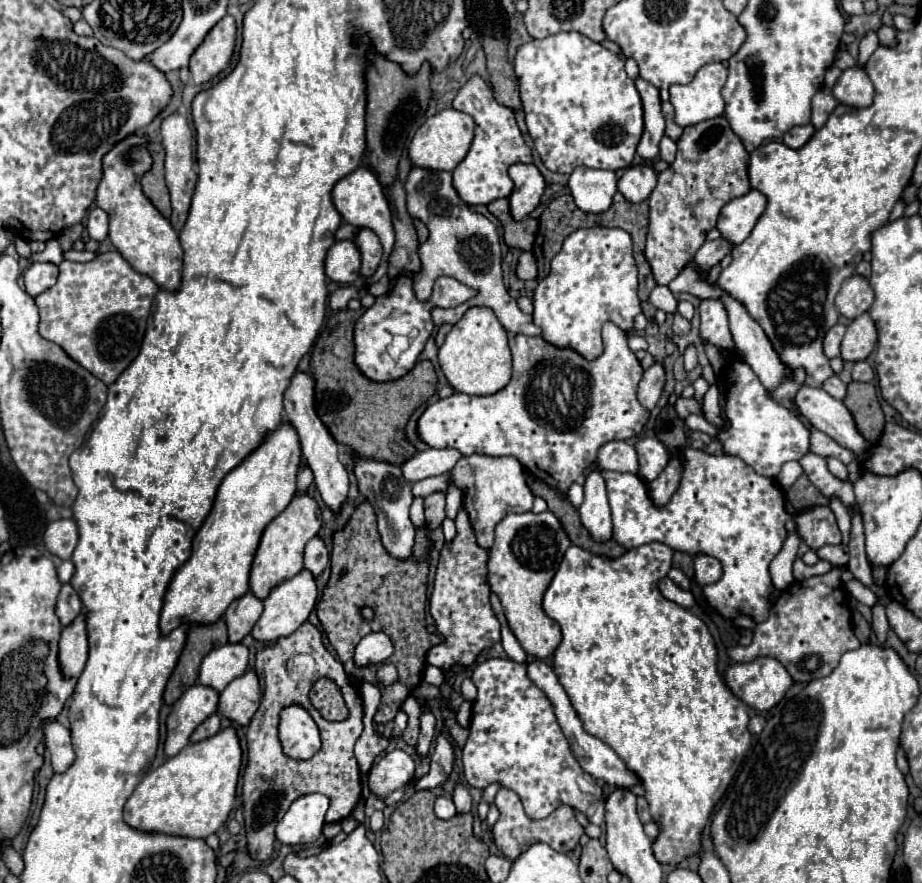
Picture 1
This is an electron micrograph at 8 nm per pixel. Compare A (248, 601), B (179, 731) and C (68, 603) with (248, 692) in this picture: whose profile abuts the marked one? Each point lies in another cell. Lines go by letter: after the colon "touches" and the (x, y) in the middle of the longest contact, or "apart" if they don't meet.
A: apart
B: touches (217, 703)
C: apart

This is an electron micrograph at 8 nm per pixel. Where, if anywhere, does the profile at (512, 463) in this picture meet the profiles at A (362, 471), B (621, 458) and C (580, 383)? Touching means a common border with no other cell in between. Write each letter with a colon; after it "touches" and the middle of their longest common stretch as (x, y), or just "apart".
A: touches (411, 491)
B: apart
C: touches (500, 456)

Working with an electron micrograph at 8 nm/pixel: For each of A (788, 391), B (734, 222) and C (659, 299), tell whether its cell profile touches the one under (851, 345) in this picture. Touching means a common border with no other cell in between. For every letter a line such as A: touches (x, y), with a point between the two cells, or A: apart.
A: apart
B: apart
C: apart

